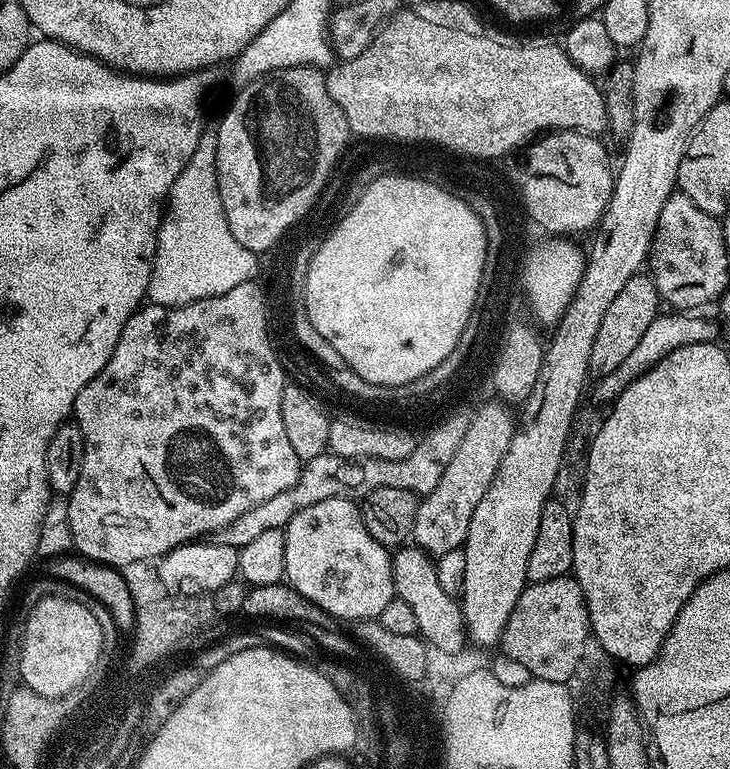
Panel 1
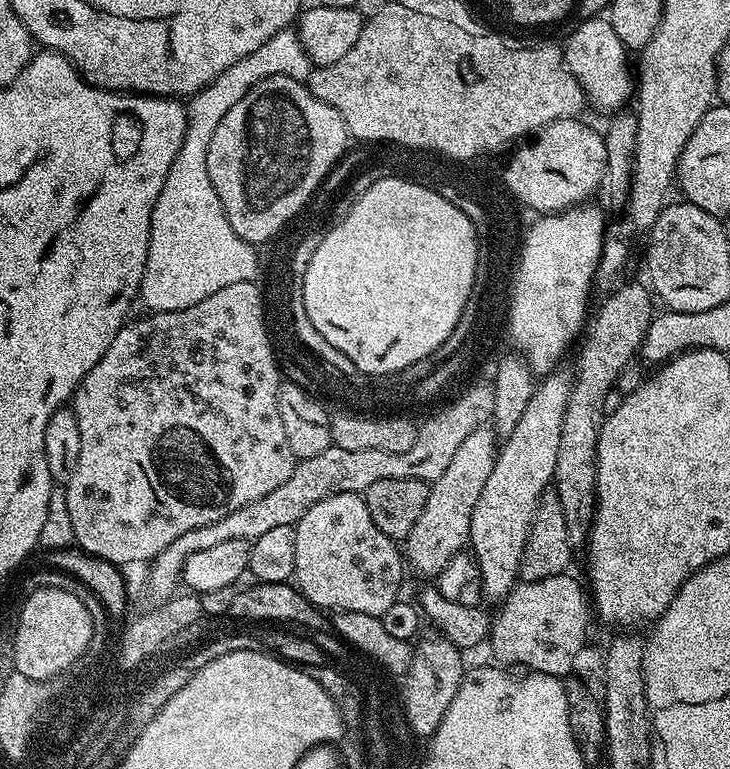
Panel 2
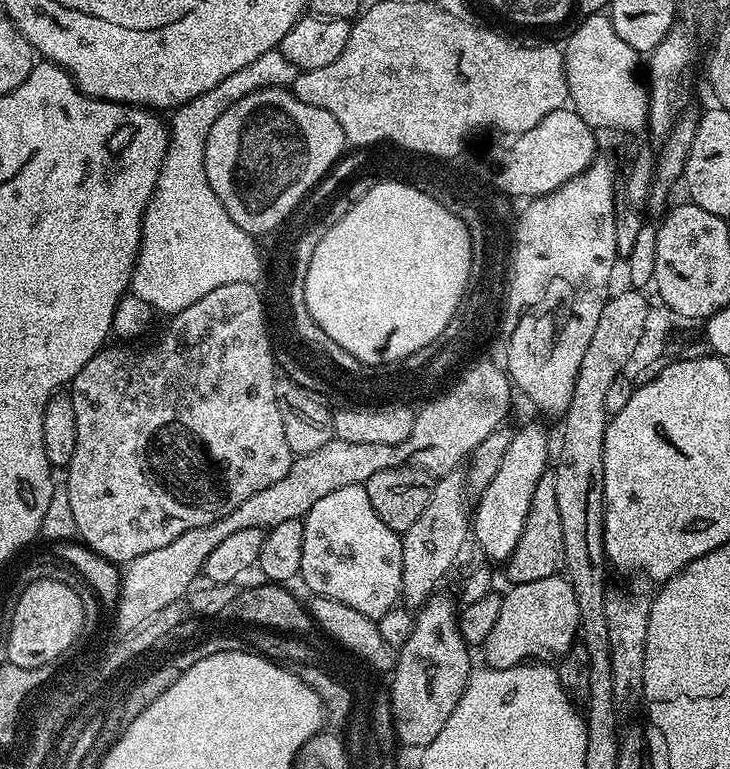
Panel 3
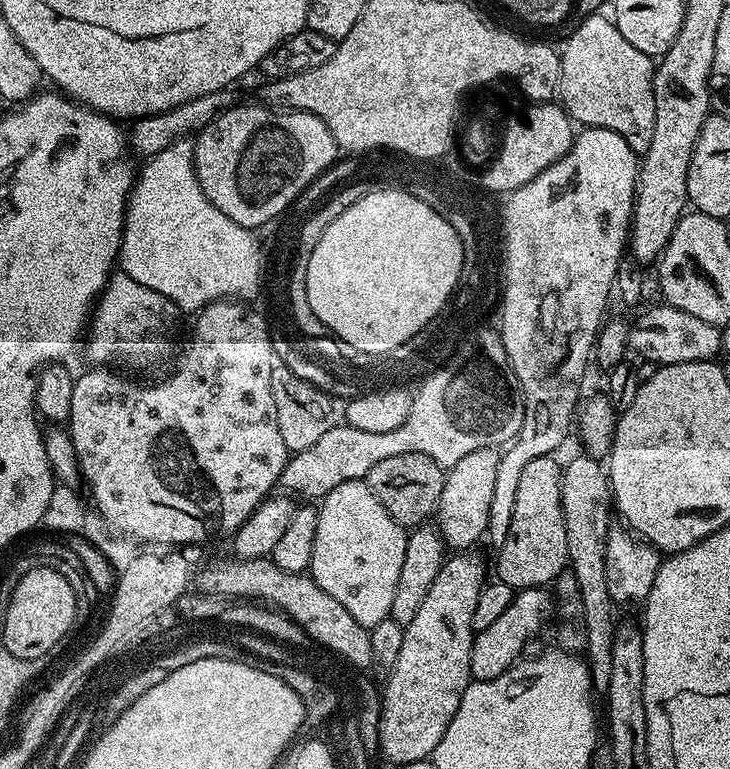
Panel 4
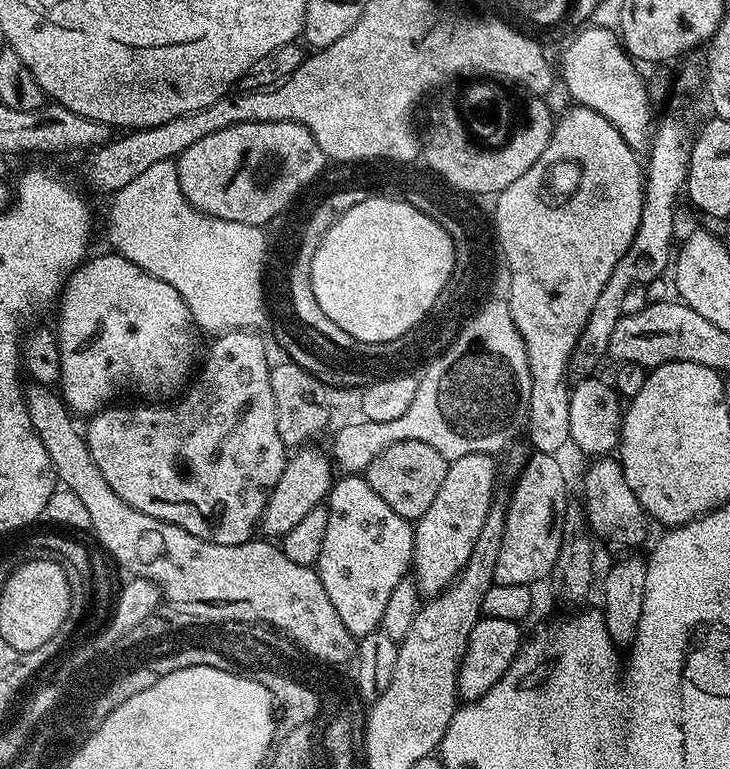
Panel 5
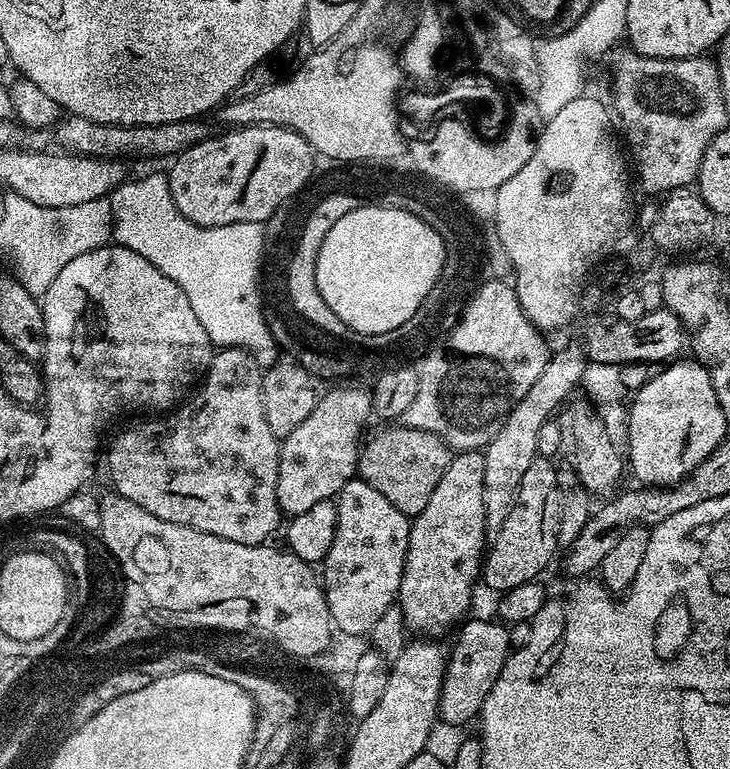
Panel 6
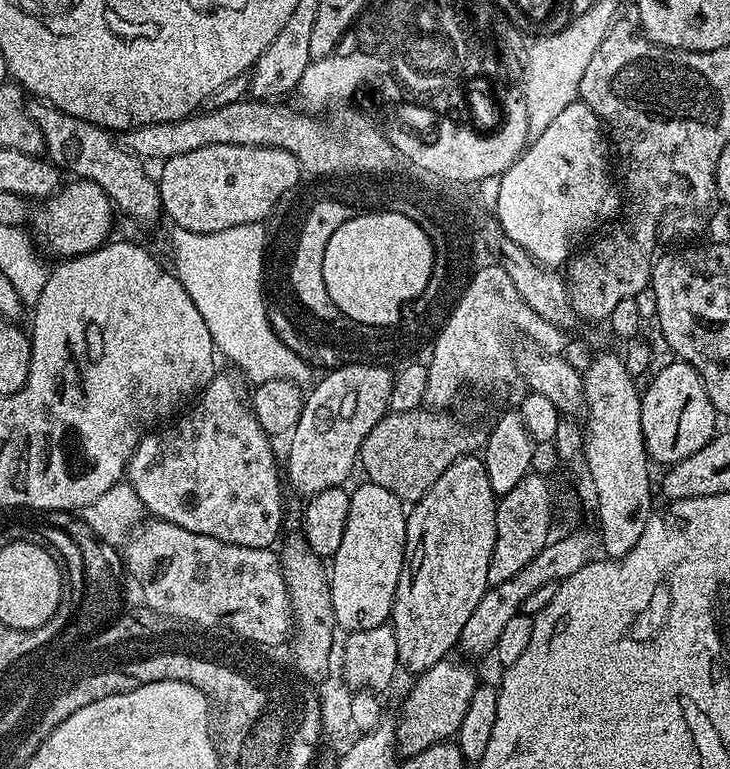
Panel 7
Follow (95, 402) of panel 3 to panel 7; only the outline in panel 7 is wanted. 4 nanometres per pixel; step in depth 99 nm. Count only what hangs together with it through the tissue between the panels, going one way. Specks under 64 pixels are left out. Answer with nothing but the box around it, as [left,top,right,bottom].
[126,374,284,548]

